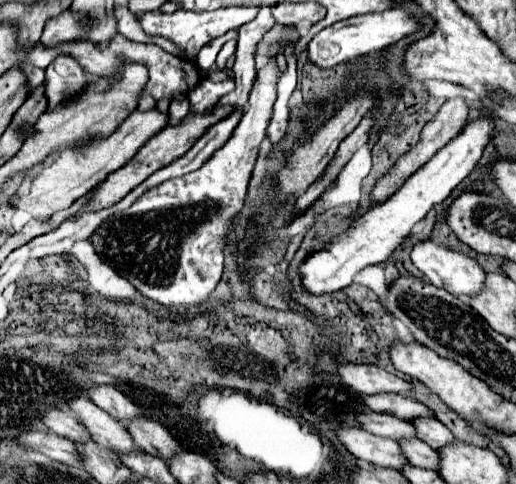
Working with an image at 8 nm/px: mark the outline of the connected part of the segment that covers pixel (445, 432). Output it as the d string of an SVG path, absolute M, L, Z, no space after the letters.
M417 418L413 420L413 426L417 428L417 438L427 442L435 450L441 450L443 444L457 442L457 438L449 432L449 428L441 424L437 418Z

